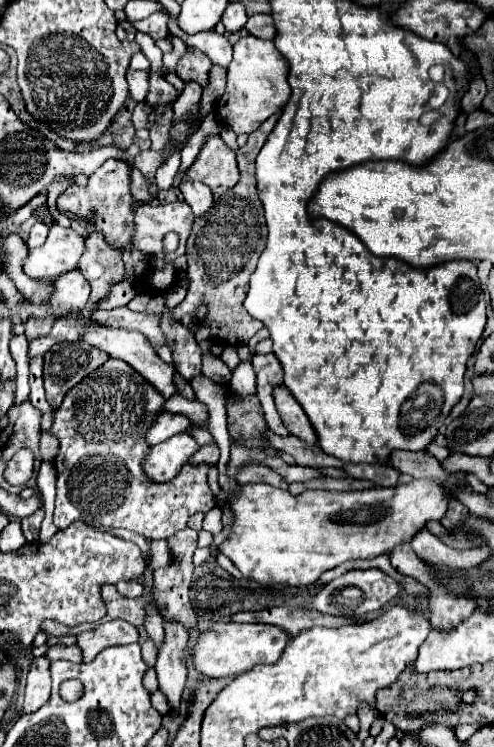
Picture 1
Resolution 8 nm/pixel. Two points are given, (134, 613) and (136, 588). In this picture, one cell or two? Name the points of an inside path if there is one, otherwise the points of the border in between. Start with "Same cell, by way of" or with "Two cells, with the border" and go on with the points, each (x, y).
Two cells, with the border (115, 585), (116, 589), (118, 590), (118, 593), (120, 593), (120, 595), (123, 595), (124, 597), (135, 599), (142, 596)

